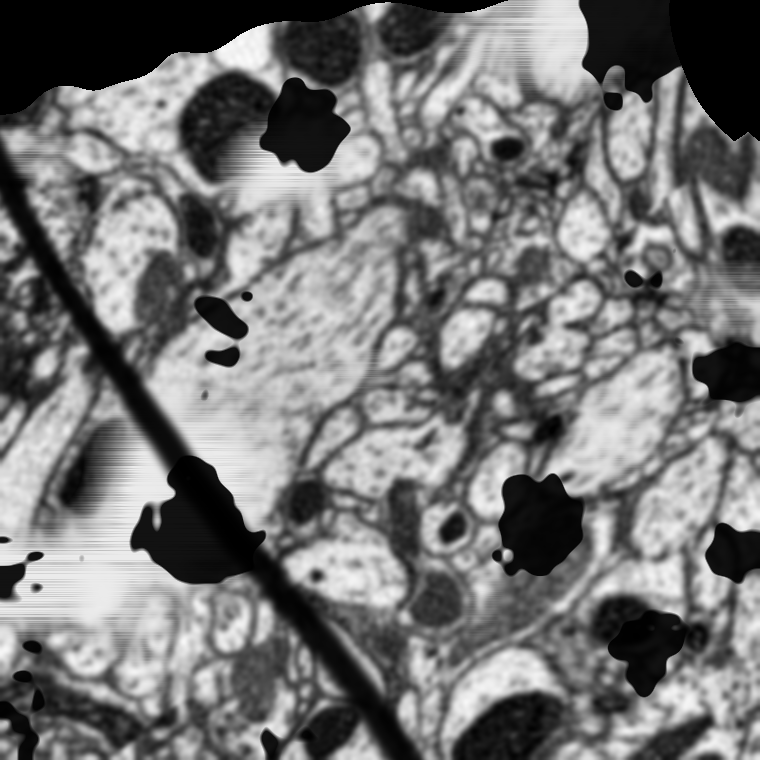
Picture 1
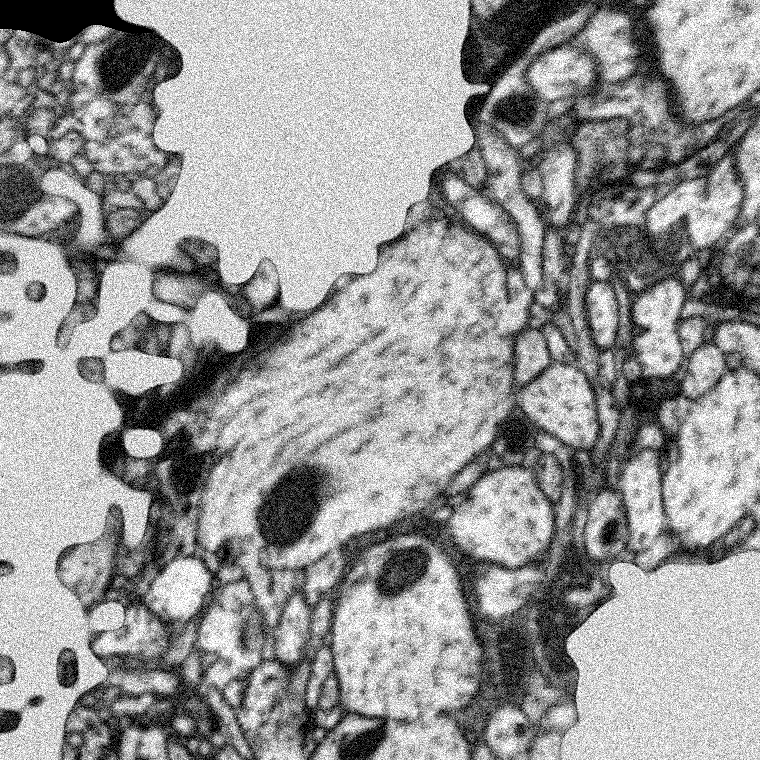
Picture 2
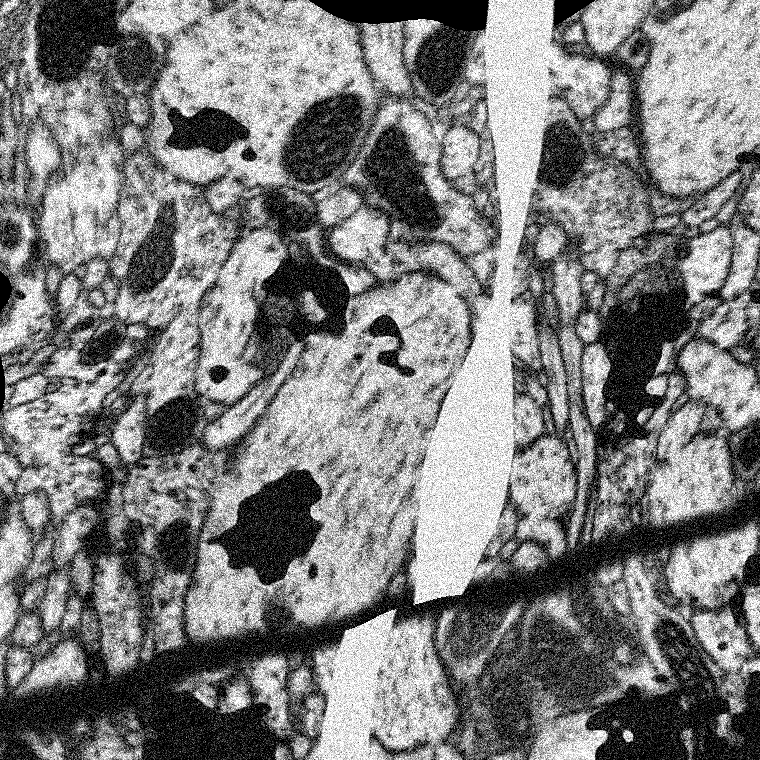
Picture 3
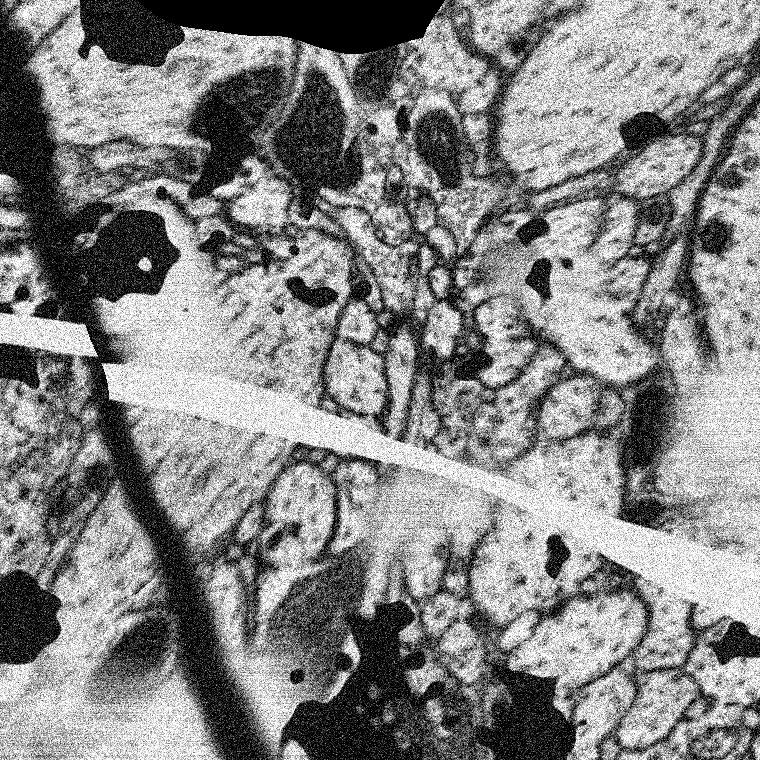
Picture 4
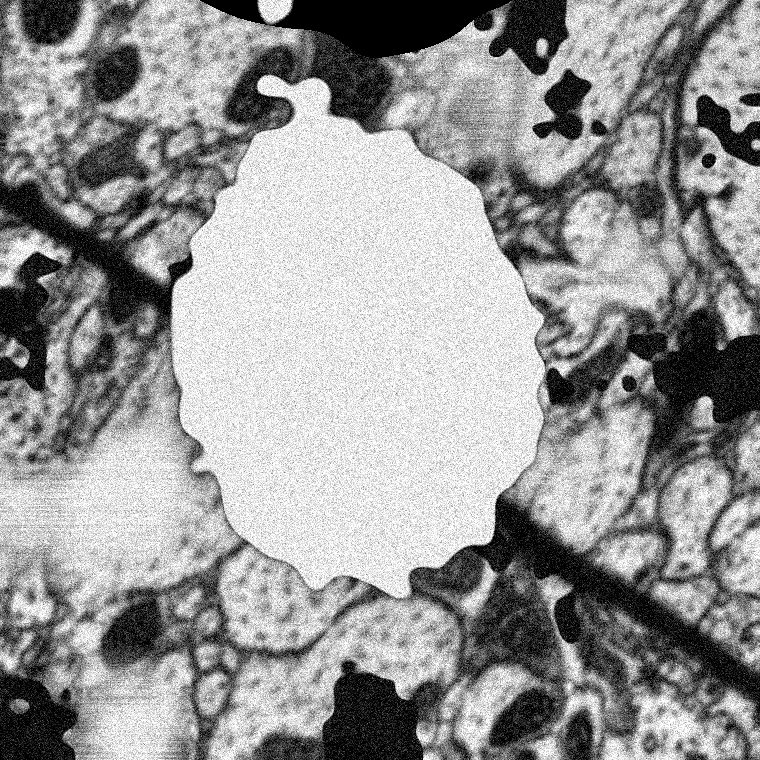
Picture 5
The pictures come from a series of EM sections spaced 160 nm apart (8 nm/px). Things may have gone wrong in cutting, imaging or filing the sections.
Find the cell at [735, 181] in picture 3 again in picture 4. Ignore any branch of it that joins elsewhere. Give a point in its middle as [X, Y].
[580, 184]

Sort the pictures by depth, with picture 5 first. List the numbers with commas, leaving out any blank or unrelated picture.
5, 4, 3, 2, 1

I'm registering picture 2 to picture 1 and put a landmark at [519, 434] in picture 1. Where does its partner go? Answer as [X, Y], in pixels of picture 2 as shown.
[657, 429]

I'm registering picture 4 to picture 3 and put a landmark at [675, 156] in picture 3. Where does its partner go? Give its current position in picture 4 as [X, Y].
[560, 134]

